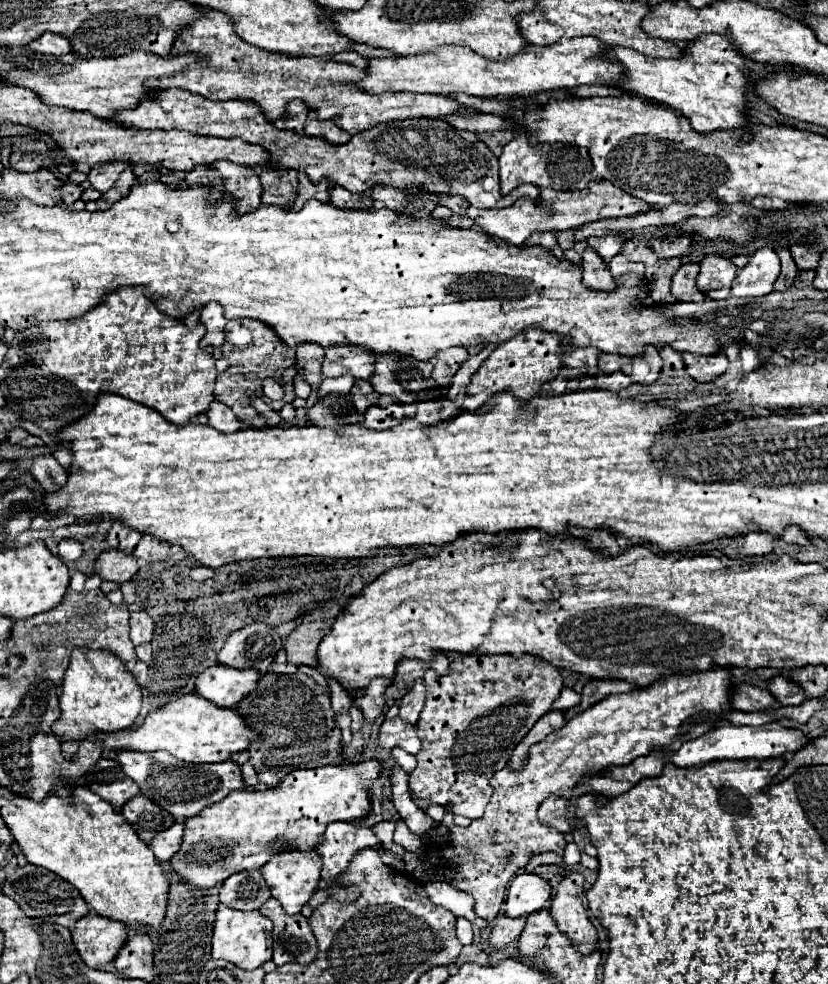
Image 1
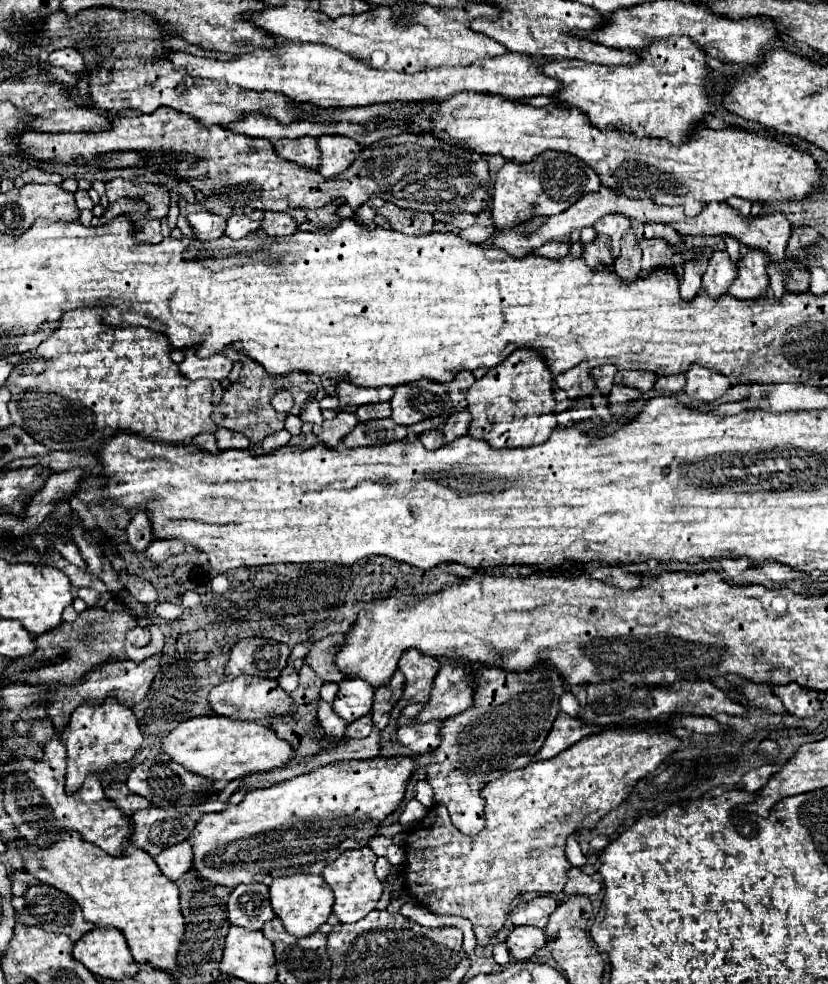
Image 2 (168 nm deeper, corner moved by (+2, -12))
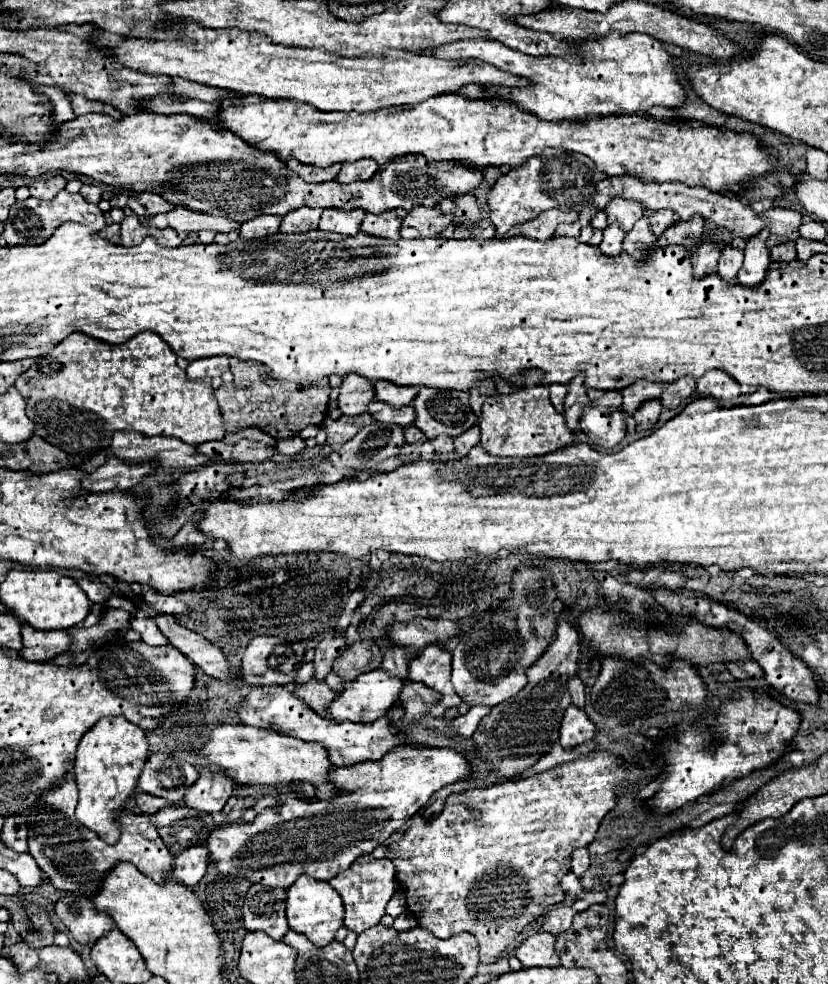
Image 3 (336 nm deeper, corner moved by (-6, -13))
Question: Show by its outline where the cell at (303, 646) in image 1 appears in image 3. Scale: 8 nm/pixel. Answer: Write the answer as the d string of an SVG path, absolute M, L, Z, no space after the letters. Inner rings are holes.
M364 639L364 641L356 641L350 647L346 647L342 651L342 655L334 661L332 671L342 679L342 681L352 681L356 679L360 673L368 673L380 667L384 655L382 649L378 647L378 643L374 639Z

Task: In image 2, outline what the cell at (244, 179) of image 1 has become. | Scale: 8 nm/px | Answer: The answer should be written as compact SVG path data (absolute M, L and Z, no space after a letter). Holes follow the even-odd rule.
M254 210L254 212L248 214L248 216L238 216L238 214L234 214L232 218L228 218L226 236L234 238L234 240L244 238L246 234L260 230L260 222L262 222L262 212L260 212L260 210Z

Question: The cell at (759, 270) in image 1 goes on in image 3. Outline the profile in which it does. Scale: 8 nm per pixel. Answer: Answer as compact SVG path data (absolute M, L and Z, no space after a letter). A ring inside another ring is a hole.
M764 229L760 231L760 235L754 235L752 239L746 241L746 249L744 249L744 265L738 271L738 283L744 287L758 287L766 275L768 275L768 267L770 267L770 251L766 247L766 239L768 239L770 231Z

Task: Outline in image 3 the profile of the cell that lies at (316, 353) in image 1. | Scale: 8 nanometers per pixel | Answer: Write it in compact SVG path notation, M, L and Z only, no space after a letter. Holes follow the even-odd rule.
M360 375L342 377L338 407L344 415L360 415L366 411L368 403L374 399L374 387Z

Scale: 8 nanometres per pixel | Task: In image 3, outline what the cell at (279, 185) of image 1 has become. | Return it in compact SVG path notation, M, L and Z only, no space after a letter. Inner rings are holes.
M300 207L300 209L290 211L288 215L282 217L280 231L282 233L304 233L304 231L312 231L312 229L318 227L320 215L322 215L322 209Z

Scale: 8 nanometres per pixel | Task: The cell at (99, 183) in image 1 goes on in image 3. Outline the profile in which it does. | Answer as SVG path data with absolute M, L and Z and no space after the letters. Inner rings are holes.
M130 197L128 199L128 207L140 217L140 221L144 225L152 225L152 227L172 227L178 233L190 233L190 231L202 231L202 229L210 229L210 231L230 231L230 229L238 229L240 225L224 219L224 217L212 217L206 213L198 213L186 207L174 207L172 211L164 213L164 215L146 215L144 213L144 205L136 199Z

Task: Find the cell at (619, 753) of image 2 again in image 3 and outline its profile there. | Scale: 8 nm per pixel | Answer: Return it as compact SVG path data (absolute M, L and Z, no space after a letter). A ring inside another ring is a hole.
M590 751L586 755L580 755L574 761L556 765L552 769L546 769L542 773L530 775L530 777L520 777L516 779L508 779L504 783L496 783L490 787L482 787L482 789L466 789L462 793L454 793L446 799L446 807L440 815L434 815L432 819L424 819L424 817L414 817L412 825L408 827L408 831L404 833L404 837L398 843L392 843L392 853L388 855L388 859L394 861L396 865L396 879L402 885L402 889L406 889L408 895L408 909L416 915L418 925L424 929L430 929L436 937L440 939L448 939L456 933L468 931L472 935L476 935L478 945L480 945L480 961L482 963L494 963L498 959L500 953L504 953L508 949L508 945L518 937L518 933L536 917L544 915L546 909L550 909L552 905L560 903L566 899L566 893L560 887L560 879L570 871L570 855L574 849L578 847L588 847L594 839L596 839L596 831L600 827L600 821L604 819L604 815L608 811L612 811L616 807L616 791L620 787L626 787L630 783L638 783L642 779L642 767L634 765L634 763L626 763L622 761L622 757L616 757L608 751ZM468 809L476 809L480 811L480 819L468 823L470 819L470 811Z

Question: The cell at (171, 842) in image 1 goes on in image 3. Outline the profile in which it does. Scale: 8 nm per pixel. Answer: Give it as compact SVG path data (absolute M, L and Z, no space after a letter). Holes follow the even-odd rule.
M192 845L186 851L182 851L178 857L174 857L172 863L172 877L188 887L196 885L208 867L208 851L204 845Z

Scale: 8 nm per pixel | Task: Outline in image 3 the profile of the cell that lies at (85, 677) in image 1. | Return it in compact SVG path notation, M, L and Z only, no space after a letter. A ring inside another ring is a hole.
M104 717L92 729L88 729L76 749L74 761L74 775L78 785L78 805L76 805L76 819L84 823L88 829L100 833L106 843L114 843L116 835L120 835L120 827L114 823L114 813L124 809L128 797L136 791L136 779L148 759L148 739L144 731L124 719L118 717Z

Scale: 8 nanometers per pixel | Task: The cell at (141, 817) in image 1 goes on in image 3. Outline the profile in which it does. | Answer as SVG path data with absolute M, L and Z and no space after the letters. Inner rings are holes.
M164 807L154 815L154 825L172 855L178 855L212 831L214 821L210 813L202 813L188 807Z

